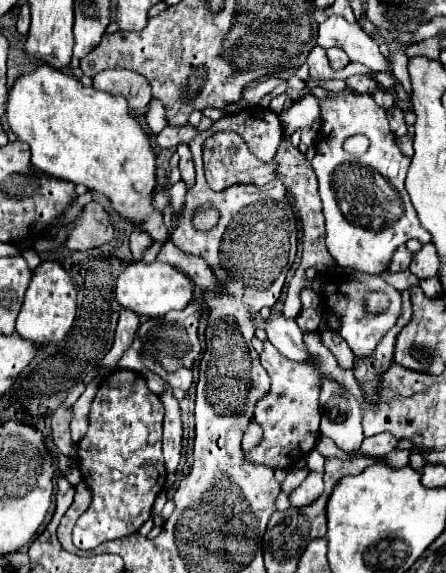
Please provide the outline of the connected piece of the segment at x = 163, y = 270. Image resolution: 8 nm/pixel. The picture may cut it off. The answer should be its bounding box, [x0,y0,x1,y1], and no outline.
[114,260,192,316]

